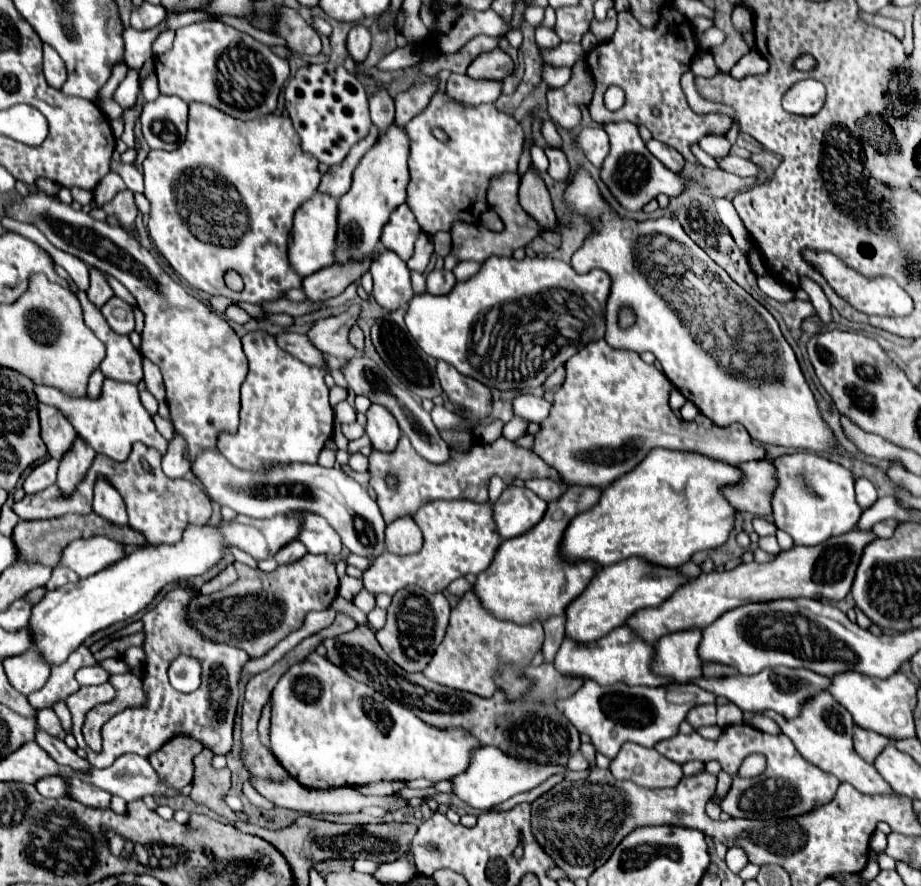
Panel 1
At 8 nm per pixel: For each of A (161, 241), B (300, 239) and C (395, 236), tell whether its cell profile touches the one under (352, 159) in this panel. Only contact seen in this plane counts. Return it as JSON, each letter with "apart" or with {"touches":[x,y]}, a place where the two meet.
{"A":{"touches":[319,183]},"B":{"touches":[327,195]},"C":"apart"}

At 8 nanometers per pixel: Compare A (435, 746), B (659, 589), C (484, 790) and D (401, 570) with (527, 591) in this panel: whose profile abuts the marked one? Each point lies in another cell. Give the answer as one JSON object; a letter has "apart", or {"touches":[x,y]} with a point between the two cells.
{"A":"apart","B":{"touches":[579,591]},"C":"apart","D":{"touches":[491,561]}}

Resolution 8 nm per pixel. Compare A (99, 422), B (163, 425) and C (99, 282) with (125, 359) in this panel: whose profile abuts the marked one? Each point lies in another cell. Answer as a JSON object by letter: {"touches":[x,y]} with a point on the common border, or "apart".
{"A":{"touches":[122,381]},"B":"apart","C":{"touches":[91,301]}}

